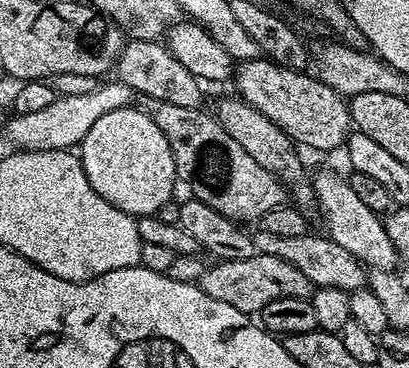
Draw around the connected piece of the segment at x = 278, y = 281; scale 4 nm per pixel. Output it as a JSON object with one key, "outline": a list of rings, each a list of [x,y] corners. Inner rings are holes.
{"outline":[[[257,252],[248,260],[218,260],[207,265],[197,285],[201,286],[205,294],[212,296],[212,300],[220,300],[220,304],[228,304],[231,308],[236,308],[236,312],[251,316],[261,315],[262,309],[272,300],[309,298],[316,289],[308,276],[304,276],[300,268],[292,268],[288,260]]]}

